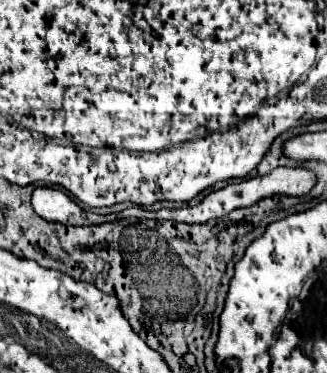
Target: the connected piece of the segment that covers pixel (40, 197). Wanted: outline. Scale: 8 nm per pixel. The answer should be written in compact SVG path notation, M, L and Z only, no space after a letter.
M39 186L33 192L31 198L33 210L49 220L49 222L61 222L61 224L69 224L69 226L91 226L91 224L103 224L103 222L113 222L119 218L127 218L127 216L139 216L145 218L145 210L133 206L127 208L123 212L117 214L107 214L107 216L99 216L95 212L87 212L83 208L79 208L65 192L57 190L57 188L49 188L49 186Z

